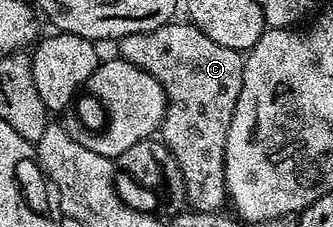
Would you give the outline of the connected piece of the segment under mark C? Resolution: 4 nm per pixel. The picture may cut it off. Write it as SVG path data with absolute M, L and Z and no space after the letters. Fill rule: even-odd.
M172 21L153 29L149 33L129 33L117 40L118 58L129 61L129 65L137 65L137 69L145 69L163 86L167 95L167 108L161 124L161 138L164 145L173 153L177 165L181 169L181 177L185 177L185 193L188 204L196 211L224 210L228 202L225 185L225 141L229 137L229 121L233 121L233 113L237 109L237 97L243 84L244 52L229 49L226 45L217 45L213 37L205 37L201 29L190 21Z

